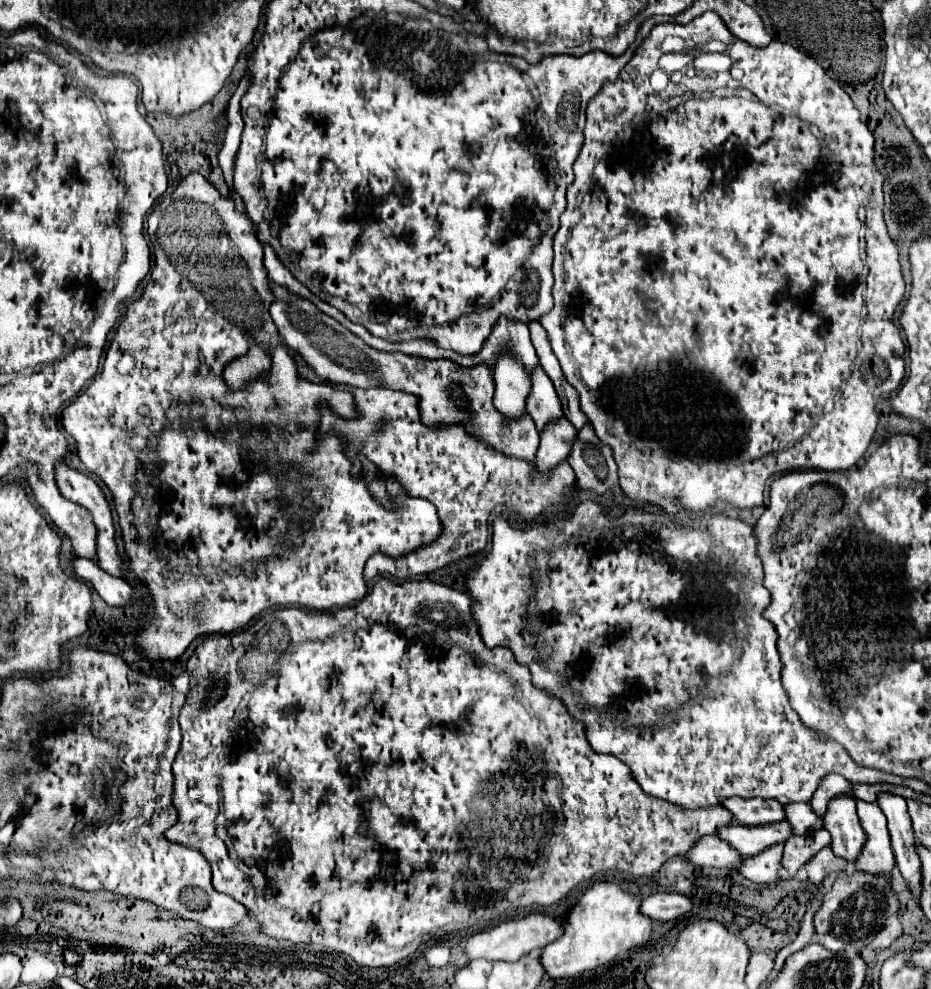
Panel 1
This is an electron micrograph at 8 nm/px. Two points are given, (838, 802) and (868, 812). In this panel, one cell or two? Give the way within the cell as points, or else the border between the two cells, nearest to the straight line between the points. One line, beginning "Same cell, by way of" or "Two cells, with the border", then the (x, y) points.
Two cells, with the border (851, 865), (859, 857), (862, 847), (866, 842), (865, 831), (861, 828), (856, 811), (856, 799)

